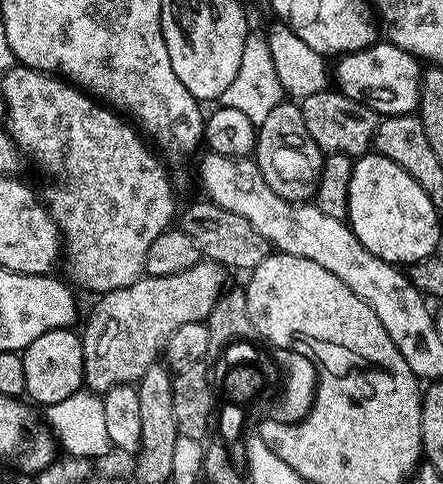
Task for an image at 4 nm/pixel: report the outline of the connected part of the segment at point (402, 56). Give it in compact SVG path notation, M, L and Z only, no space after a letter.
M377 41L361 51L339 56L334 63L334 83L340 92L369 109L377 116L410 115L420 106L421 60L398 45Z

